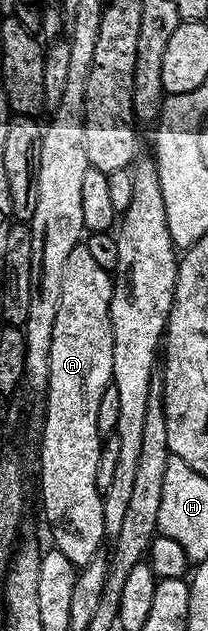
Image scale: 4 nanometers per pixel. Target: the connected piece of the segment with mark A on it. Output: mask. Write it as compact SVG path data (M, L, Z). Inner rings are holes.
M85 244L77 245L65 260L65 276L61 280L61 304L57 304L57 320L53 323L53 345L49 348L49 380L45 397L47 411L41 414L41 437L37 443L37 494L43 497L43 514L51 529L54 549L62 552L74 566L82 568L101 553L105 543L105 516L101 478L99 482L99 441L97 412L105 388L112 385L113 324L111 296L113 278Z

